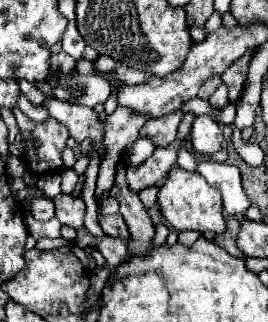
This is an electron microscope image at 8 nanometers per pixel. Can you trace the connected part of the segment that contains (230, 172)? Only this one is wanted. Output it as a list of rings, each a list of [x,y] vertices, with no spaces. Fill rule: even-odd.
[[[189,140],[183,144],[191,154],[197,156],[197,172],[207,180],[209,186],[221,190],[221,196],[223,196],[223,208],[227,210],[227,214],[231,216],[245,216],[245,212],[249,210],[251,206],[251,200],[247,198],[247,194],[243,192],[243,186],[241,186],[241,174],[239,174],[239,168],[237,166],[229,166],[229,164],[217,164],[217,162],[211,162],[209,156],[203,156],[203,154],[197,154]]]

